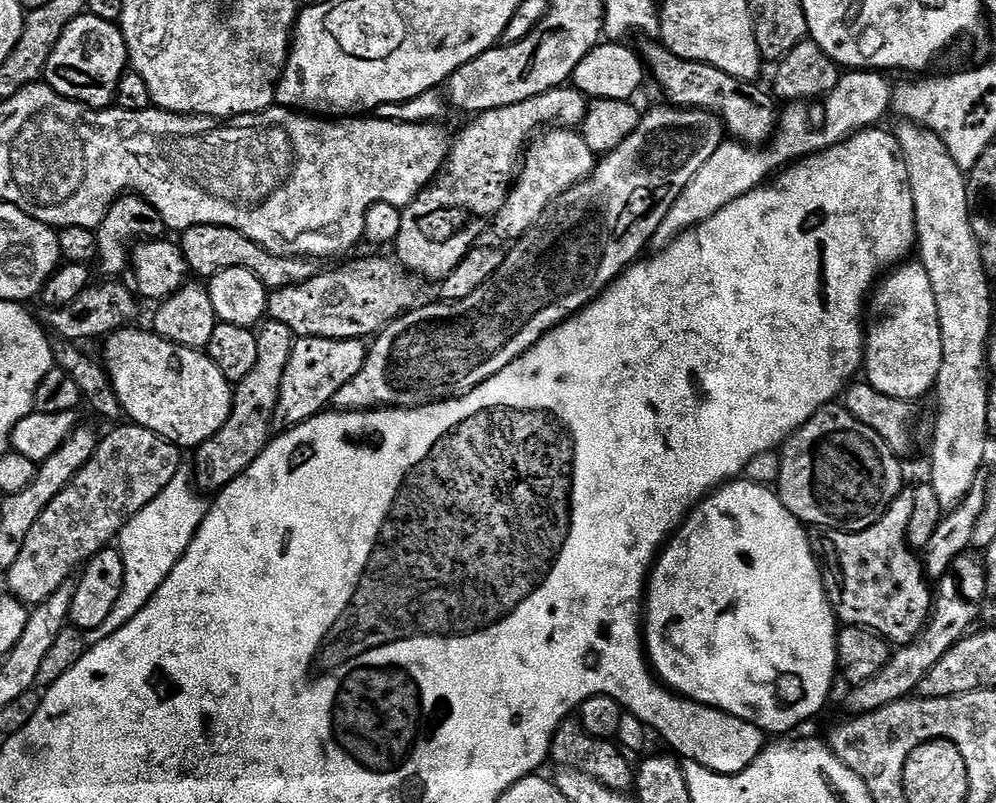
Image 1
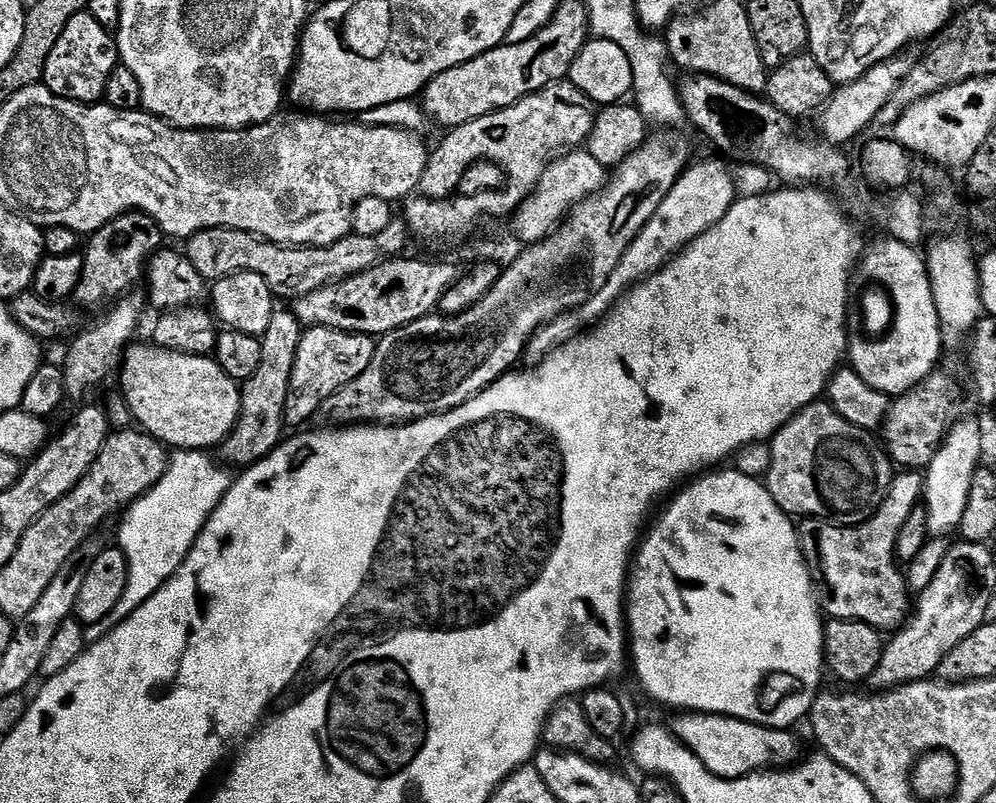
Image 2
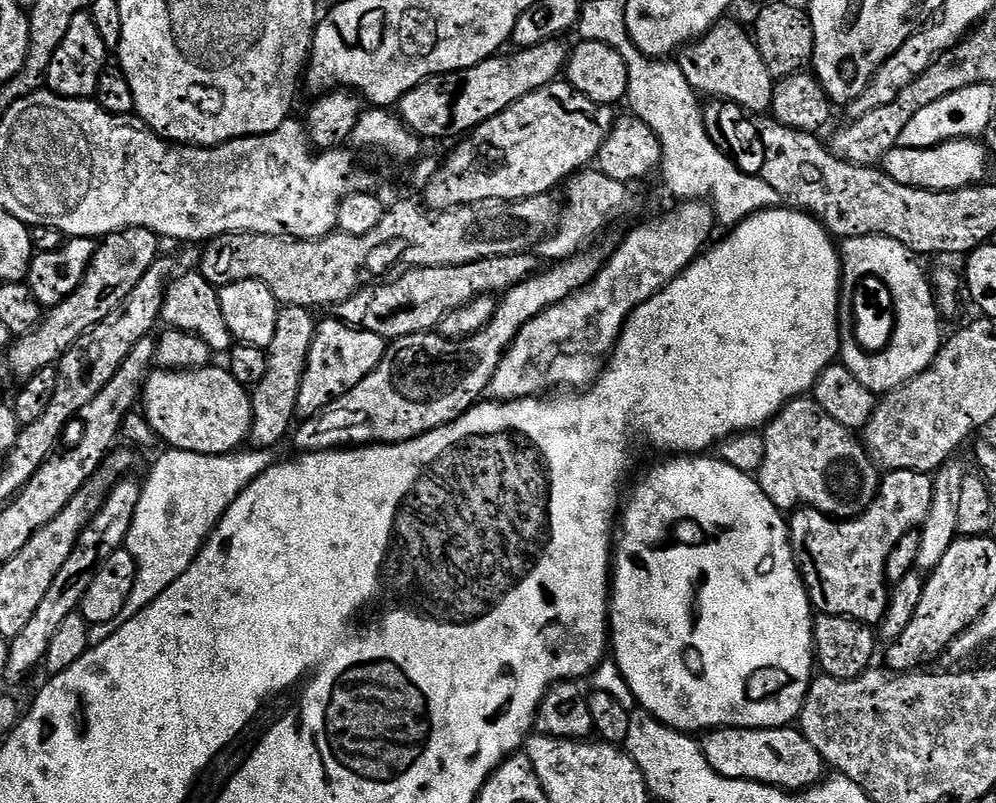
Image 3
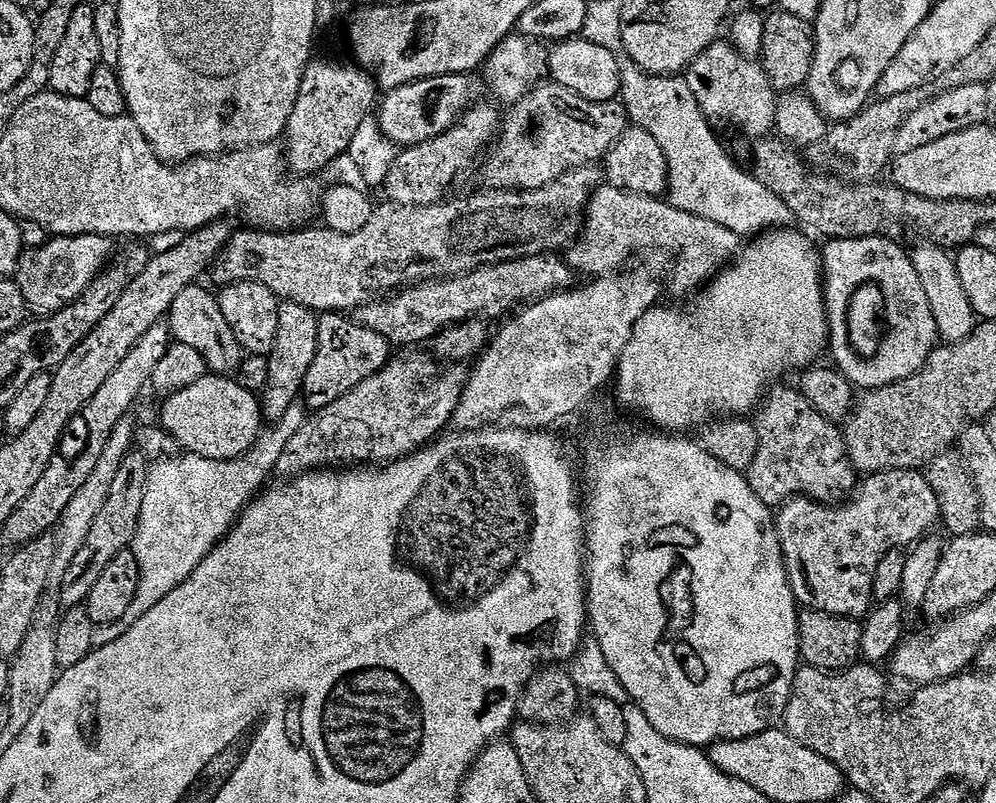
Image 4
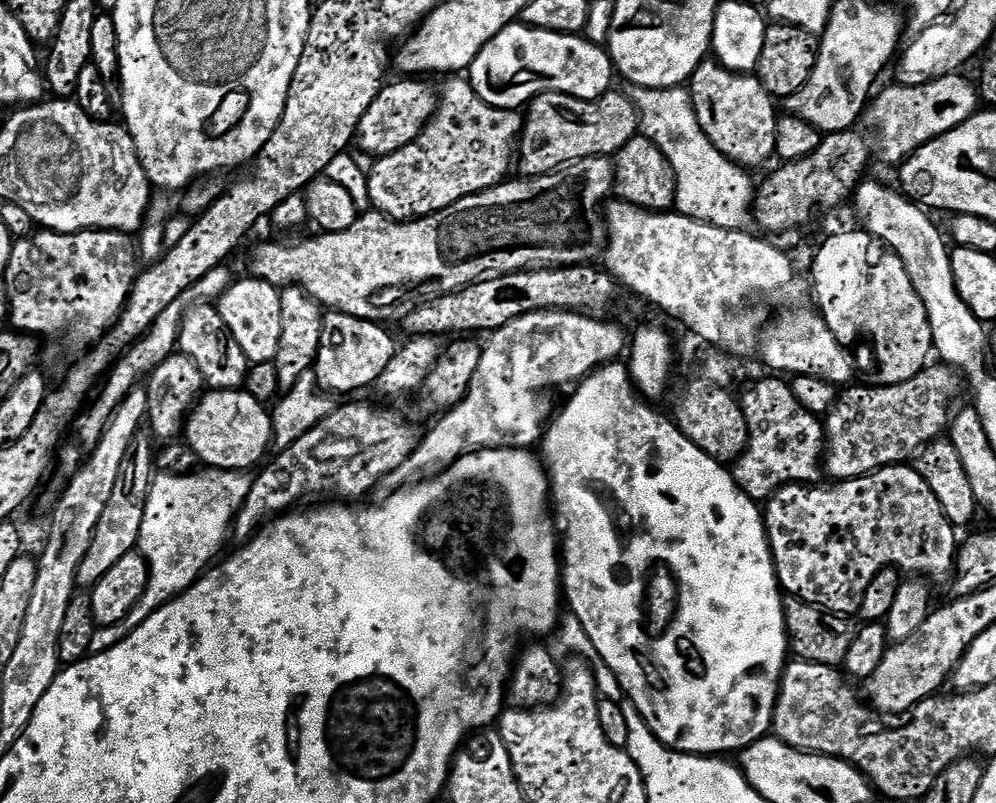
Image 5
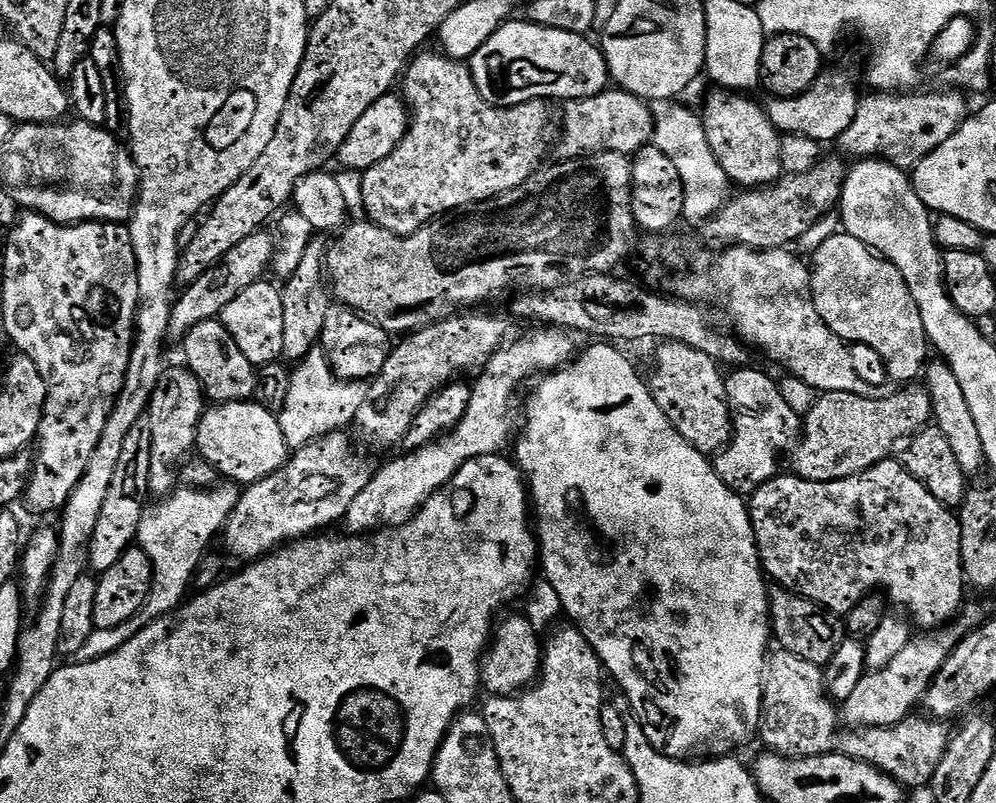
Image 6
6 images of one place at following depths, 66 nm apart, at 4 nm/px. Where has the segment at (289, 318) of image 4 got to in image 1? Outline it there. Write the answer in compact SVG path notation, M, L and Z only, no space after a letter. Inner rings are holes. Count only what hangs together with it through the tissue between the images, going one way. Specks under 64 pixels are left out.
M269 319L256 332L256 337L258 338L258 363L254 365L254 370L250 370L250 374L246 374L246 378L242 378L235 385L230 418L224 423L222 430L218 430L218 434L214 434L194 452L196 476L202 483L209 484L213 490L225 488L230 482L234 482L234 478L242 475L260 457L262 450L274 436L272 419L274 410L278 406L278 394L282 390L282 374L286 374L286 362L290 362L290 354L294 350L298 337L290 330L290 326L286 326L286 322L278 322L273 319Z

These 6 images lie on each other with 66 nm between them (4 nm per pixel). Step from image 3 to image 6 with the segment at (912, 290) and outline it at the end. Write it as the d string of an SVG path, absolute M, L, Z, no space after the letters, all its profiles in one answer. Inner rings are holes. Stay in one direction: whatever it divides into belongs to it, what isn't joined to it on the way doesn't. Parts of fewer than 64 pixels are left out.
M847 234L839 235L822 241L816 257L810 260L812 297L818 314L822 314L826 326L830 326L830 330L834 330L834 334L841 336L849 345L865 344L866 347L873 348L884 359L884 368L894 379L904 380L900 382L915 381L912 379L915 376L917 379L926 367L930 345L926 330L922 326L922 314L918 314L918 306L902 274L898 274L896 267L880 253L858 242L858 238Z

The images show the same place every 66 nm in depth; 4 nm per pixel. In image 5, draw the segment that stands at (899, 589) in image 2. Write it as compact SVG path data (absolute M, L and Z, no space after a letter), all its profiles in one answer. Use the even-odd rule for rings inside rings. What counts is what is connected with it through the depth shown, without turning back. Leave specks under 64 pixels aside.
M893 466L890 468L880 468L876 472L871 472L869 476L859 476L858 478L854 478L853 480L841 480L839 482L833 483L831 485L833 488L816 488L820 486L813 486L812 484L787 484L784 488L780 488L774 495L771 496L768 501L763 505L762 511L764 513L764 525L766 526L766 530L768 531L768 544L772 547L772 561L776 564L776 576L780 579L780 586L781 589L789 597L798 599L798 600L805 600L806 602L810 602L811 604L815 604L817 608L823 608L830 612L838 612L841 614L856 614L859 613L860 610L860 603L862 602L862 598L866 594L866 586L870 586L870 582L874 578L874 574L878 574L878 570L882 570L883 568L891 568L893 566L900 566L903 565L903 552L904 547L908 548L920 548L924 544L924 540L929 540L928 544L928 552L930 555L933 556L936 560L944 560L950 553L953 551L952 544L948 541L948 532L950 533L949 525L946 523L944 518L944 511L942 510L942 506L938 506L938 498L934 498L934 490L930 490L930 486L926 486L926 482L922 479L920 475L916 472L915 467L912 466Z

